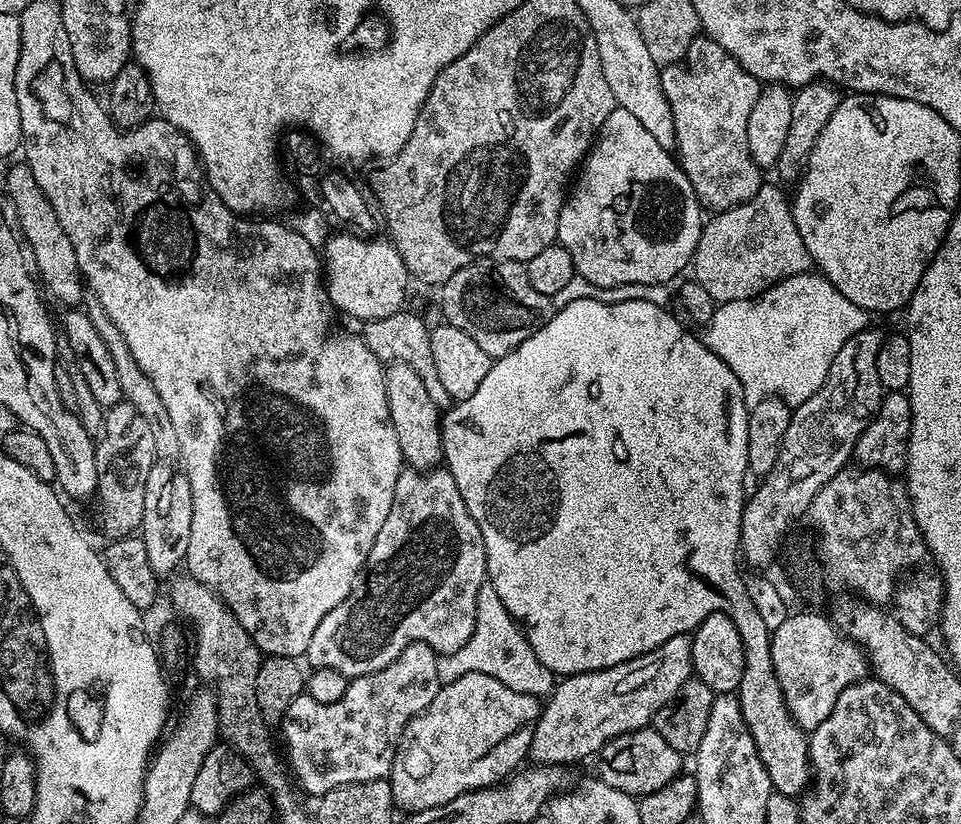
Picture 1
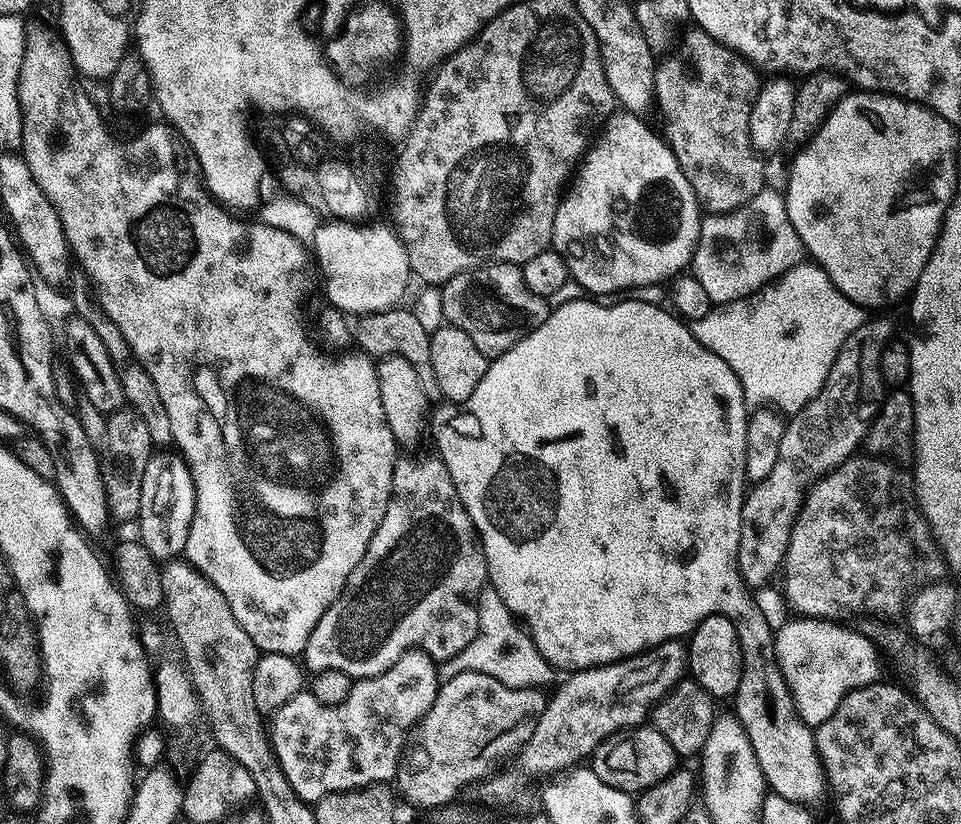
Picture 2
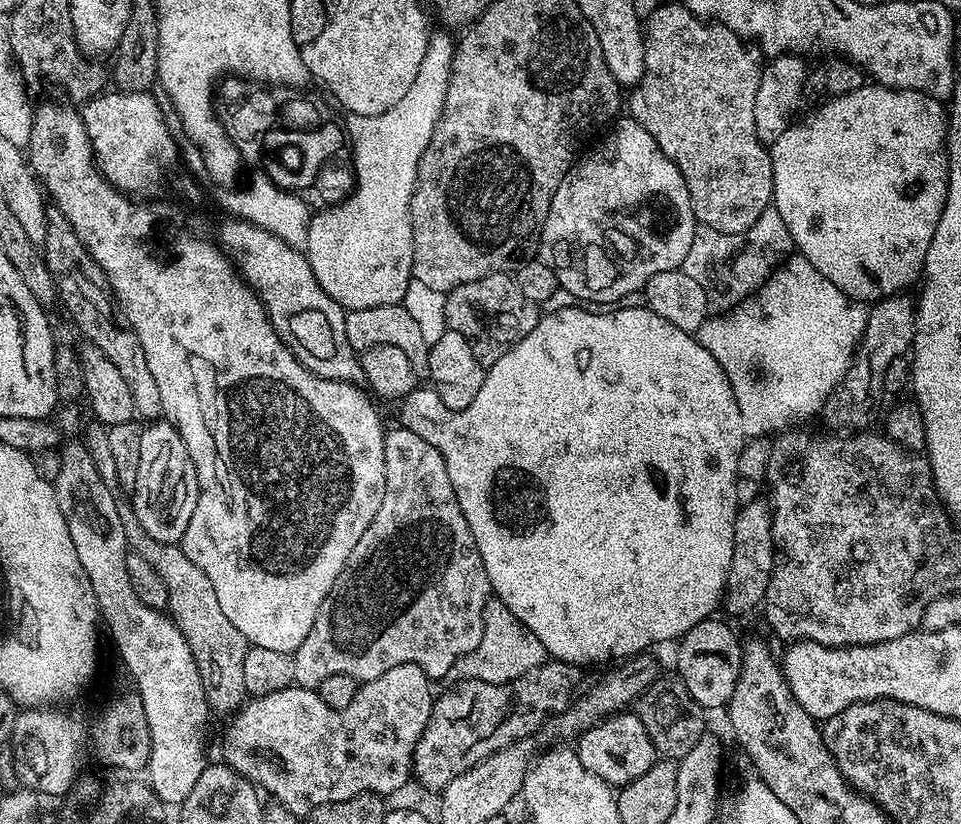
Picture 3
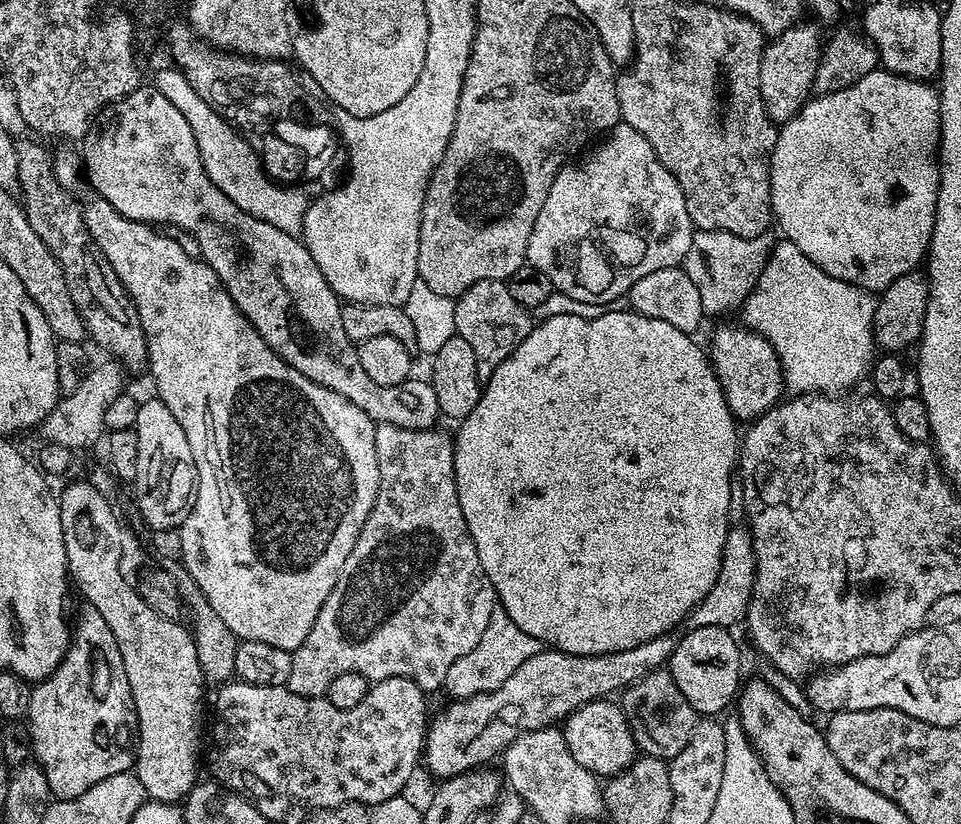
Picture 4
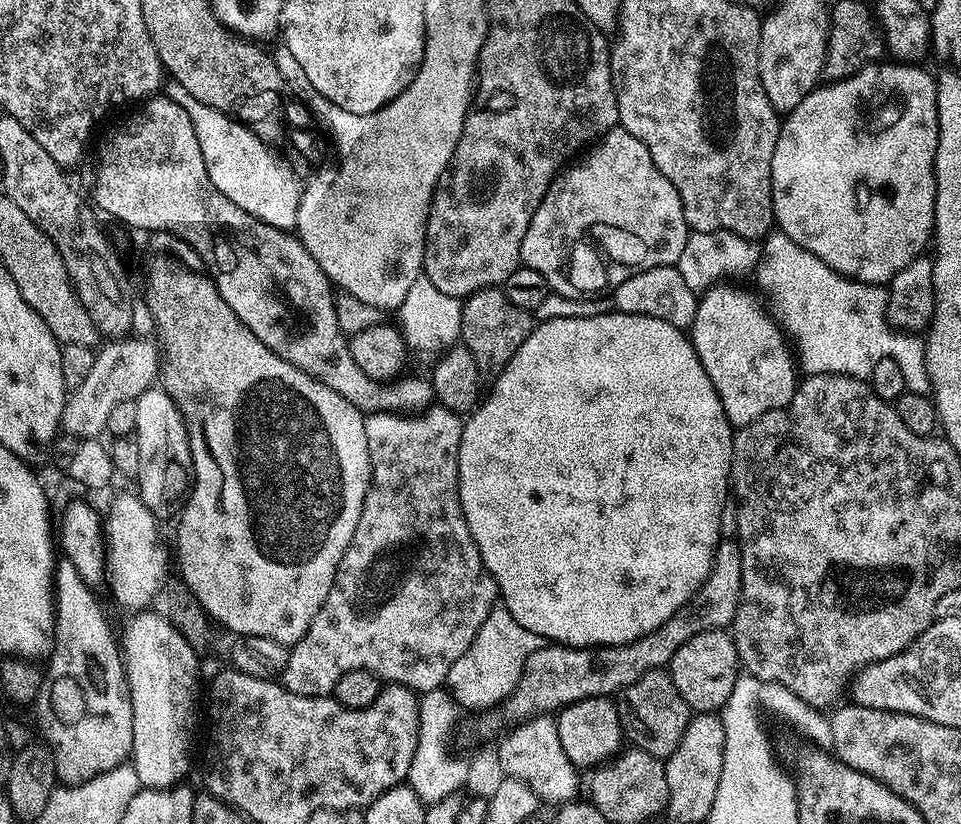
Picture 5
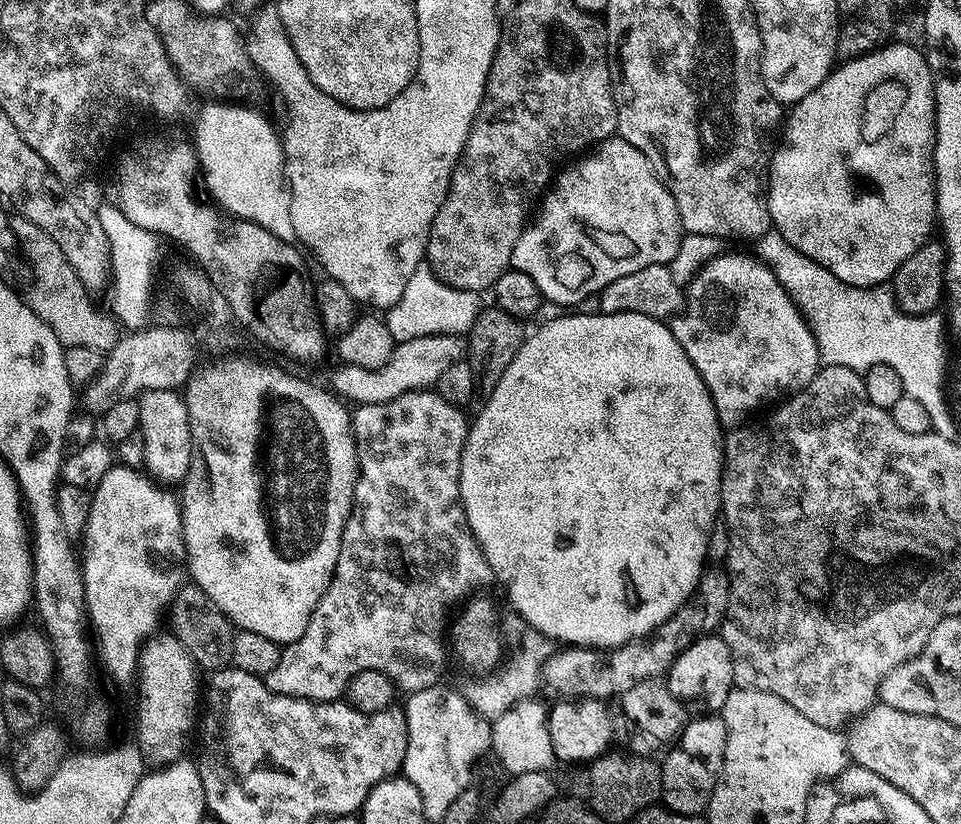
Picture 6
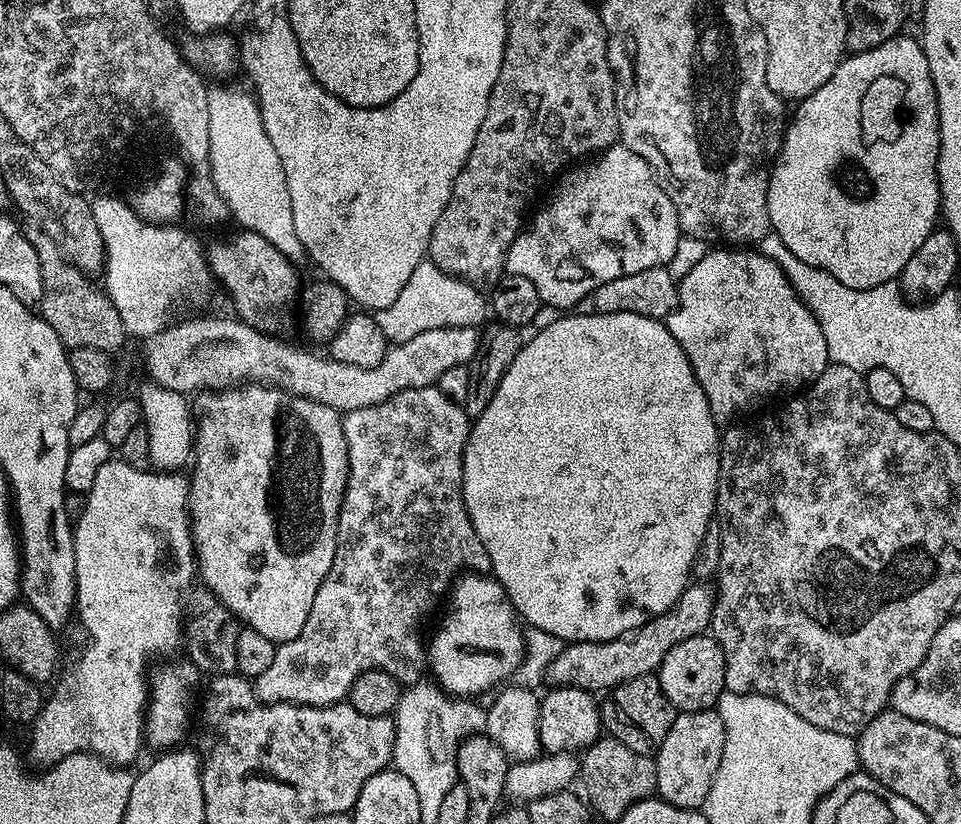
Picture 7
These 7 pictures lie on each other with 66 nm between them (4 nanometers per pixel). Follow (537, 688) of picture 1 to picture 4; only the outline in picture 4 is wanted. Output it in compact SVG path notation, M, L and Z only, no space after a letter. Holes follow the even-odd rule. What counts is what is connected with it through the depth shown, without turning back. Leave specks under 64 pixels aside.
M497 606L490 618L490 626L486 626L478 646L474 646L470 654L458 658L458 662L450 666L450 671L446 673L443 691L449 692L452 700L465 700L474 694L486 694L498 690L498 686L502 686L502 682L506 682L506 678L510 678L510 674L514 674L514 670L518 670L518 666L526 662L526 658L534 658L534 654L538 654L541 650L540 640L526 634L526 630L519 628L514 623L514 618L510 618L510 614L506 614L504 608Z

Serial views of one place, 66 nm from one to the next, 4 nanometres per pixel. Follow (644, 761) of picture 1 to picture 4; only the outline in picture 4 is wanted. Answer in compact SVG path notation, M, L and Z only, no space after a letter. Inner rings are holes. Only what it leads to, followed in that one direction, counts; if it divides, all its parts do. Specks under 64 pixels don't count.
M611 699L591 700L578 710L574 710L563 721L562 731L570 754L574 754L578 766L597 778L611 778L625 772L638 759L638 745L632 726L628 723L624 709Z

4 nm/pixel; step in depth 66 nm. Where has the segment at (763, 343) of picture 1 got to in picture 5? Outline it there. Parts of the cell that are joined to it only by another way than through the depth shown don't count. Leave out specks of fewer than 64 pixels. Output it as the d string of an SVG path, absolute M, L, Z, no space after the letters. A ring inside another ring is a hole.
M779 230L769 232L759 247L760 260L754 269L754 277L756 276L757 282L760 283L759 291L766 297L767 307L776 323L790 337L799 367L805 373L813 376L842 374L866 378L874 370L875 364L882 362L882 358L894 358L906 378L909 392L929 391L924 357L925 341L919 335L905 334L893 328L888 320L888 289L885 285L863 284L830 270L830 266L826 266L822 258L814 258L810 250L802 250L802 246L794 242L794 238Z

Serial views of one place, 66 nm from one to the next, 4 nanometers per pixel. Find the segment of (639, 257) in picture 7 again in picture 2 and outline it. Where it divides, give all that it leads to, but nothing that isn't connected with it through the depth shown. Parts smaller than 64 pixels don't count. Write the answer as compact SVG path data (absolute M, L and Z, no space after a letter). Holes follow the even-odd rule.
M617 110L604 121L602 131L584 153L554 214L551 251L564 259L569 277L596 298L607 297L604 296L607 292L624 294L629 288L671 281L691 265L699 240L702 209L694 190L686 182L686 174L682 174L682 166L678 166L667 140L640 119L644 118L637 113Z

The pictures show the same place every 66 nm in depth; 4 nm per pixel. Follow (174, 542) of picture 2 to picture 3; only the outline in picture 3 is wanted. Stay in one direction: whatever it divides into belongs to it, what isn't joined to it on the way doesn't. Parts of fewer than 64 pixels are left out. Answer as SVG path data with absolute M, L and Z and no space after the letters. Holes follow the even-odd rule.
M163 418L149 423L141 431L140 441L142 450L138 458L138 478L134 489L134 507L138 522L142 522L142 530L146 530L146 534L150 534L150 538L154 538L159 544L180 544L186 534L186 526L190 526L190 518L194 518L194 506L200 493L198 474L190 458L190 450L186 450L186 442L182 442L173 424Z

